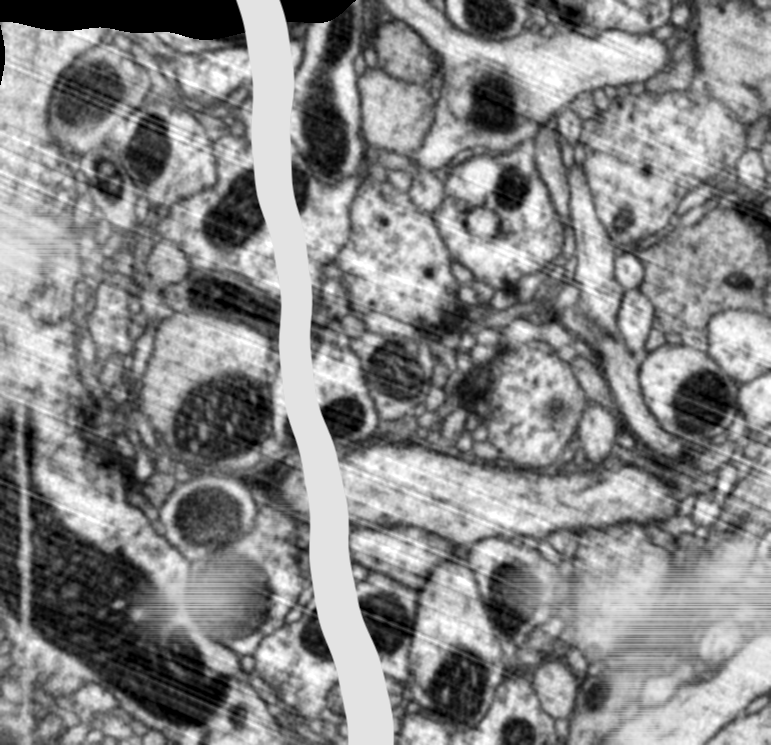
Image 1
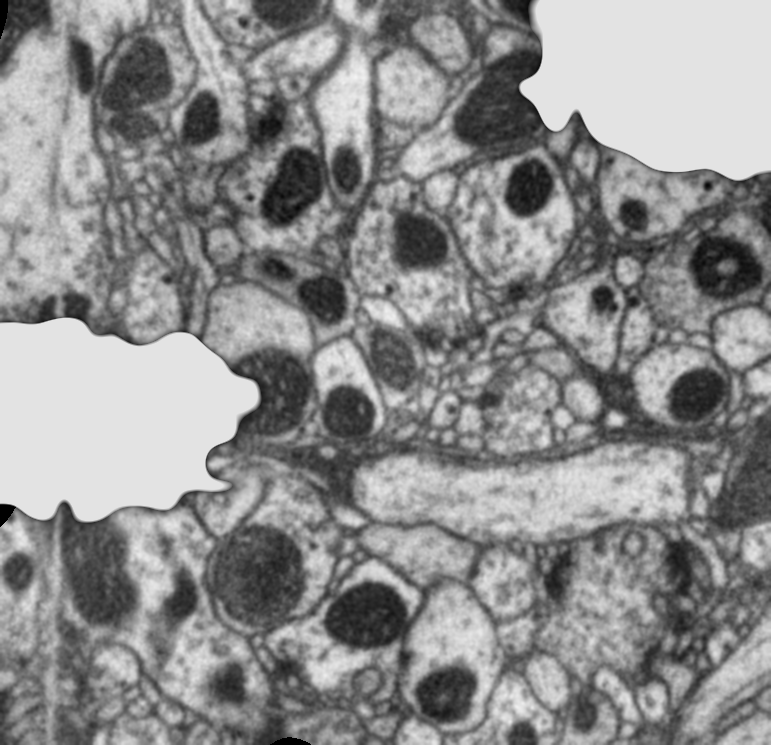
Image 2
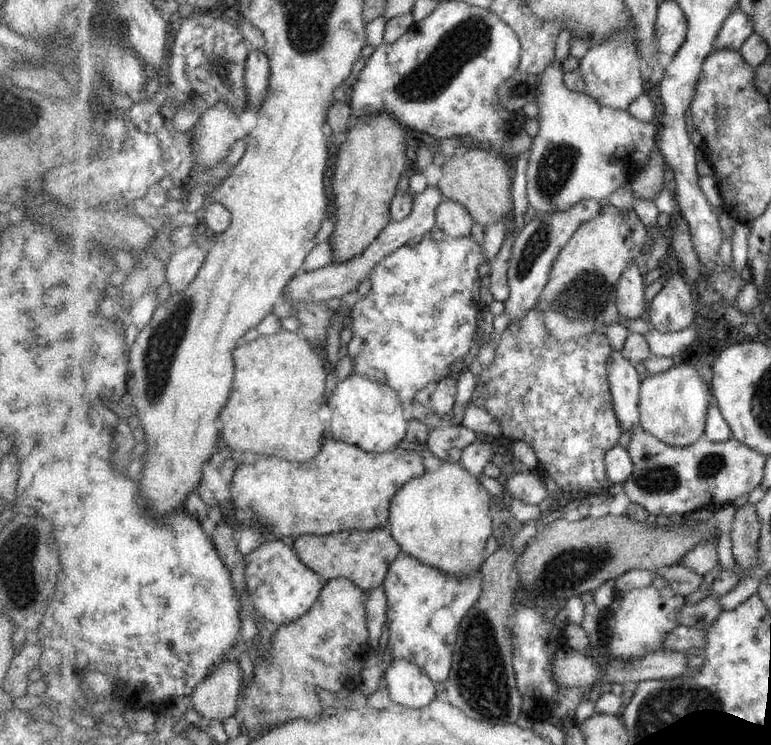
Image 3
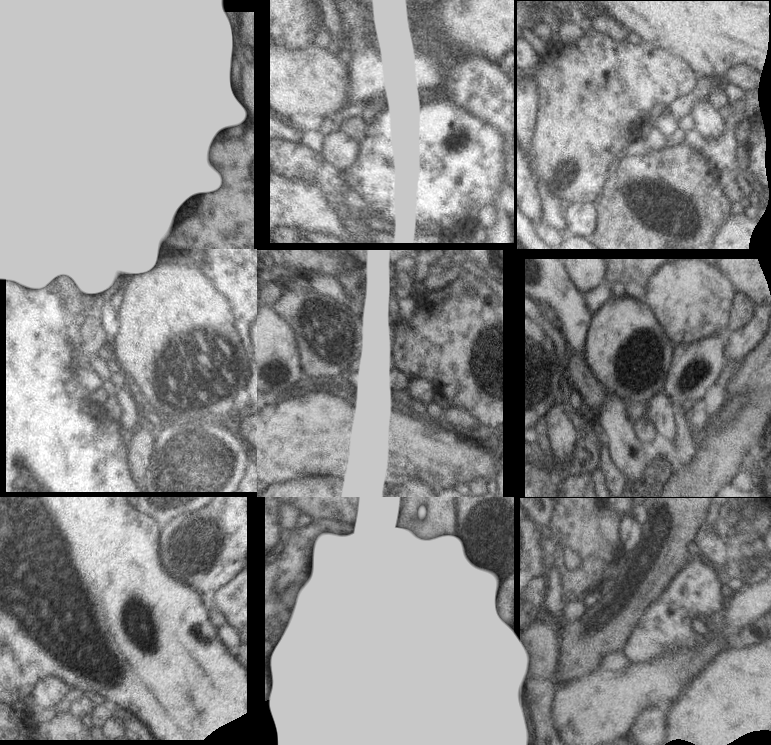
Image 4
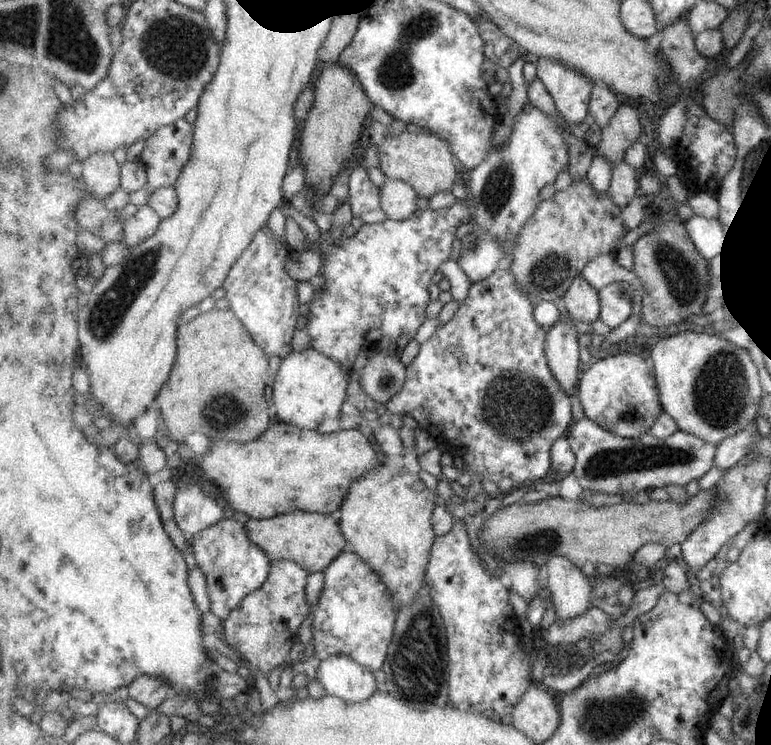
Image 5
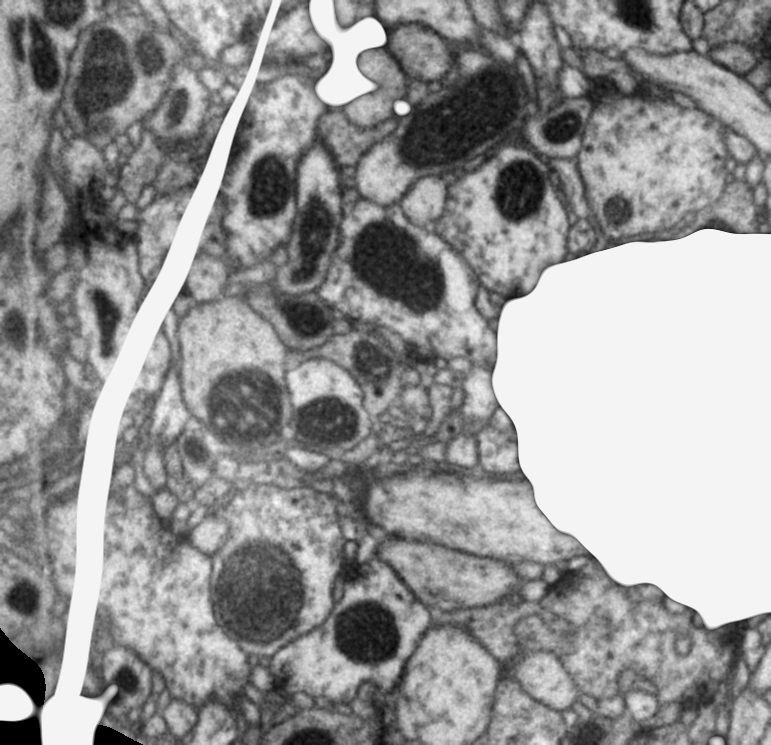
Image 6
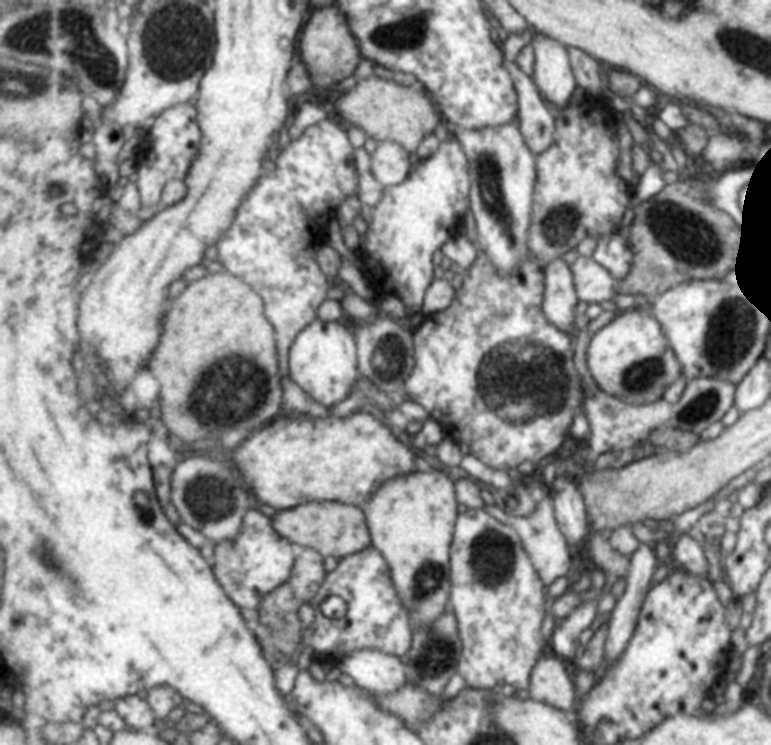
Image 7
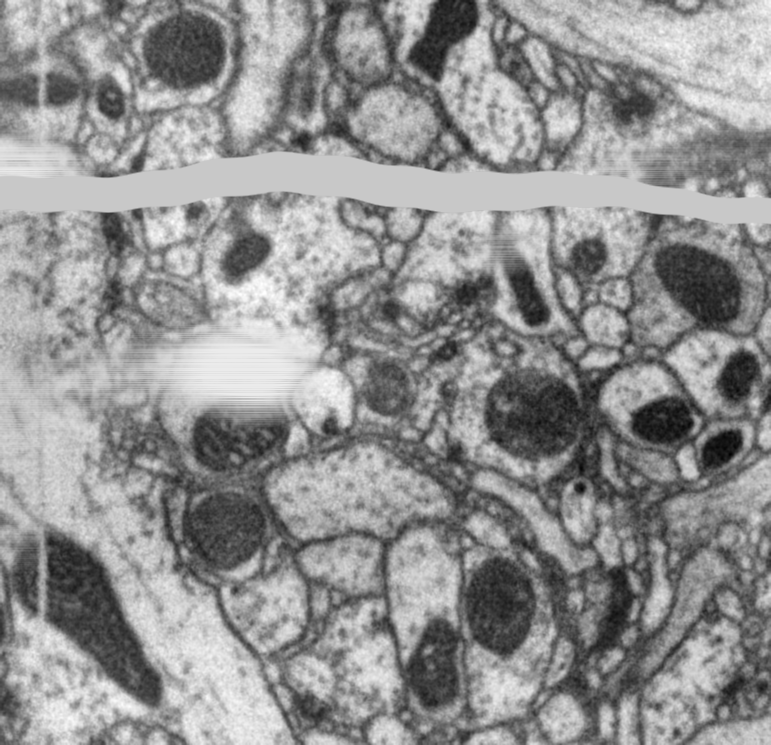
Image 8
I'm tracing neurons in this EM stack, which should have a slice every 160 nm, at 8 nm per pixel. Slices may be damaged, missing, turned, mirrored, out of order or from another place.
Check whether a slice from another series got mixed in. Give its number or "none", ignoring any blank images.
none

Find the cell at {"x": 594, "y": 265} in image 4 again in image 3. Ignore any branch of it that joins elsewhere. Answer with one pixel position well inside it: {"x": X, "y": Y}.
{"x": 632, "y": 294}

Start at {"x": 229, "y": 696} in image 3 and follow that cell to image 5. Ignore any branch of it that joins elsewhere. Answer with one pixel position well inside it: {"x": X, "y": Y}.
{"x": 149, "y": 691}

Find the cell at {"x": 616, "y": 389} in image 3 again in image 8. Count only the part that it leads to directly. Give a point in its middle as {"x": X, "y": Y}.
{"x": 572, "y": 296}

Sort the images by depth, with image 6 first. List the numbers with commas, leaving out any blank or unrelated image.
6, 2, 1, 4, 8, 7, 5, 3

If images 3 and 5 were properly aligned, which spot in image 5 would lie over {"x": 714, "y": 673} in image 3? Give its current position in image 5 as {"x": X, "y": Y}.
{"x": 654, "y": 668}

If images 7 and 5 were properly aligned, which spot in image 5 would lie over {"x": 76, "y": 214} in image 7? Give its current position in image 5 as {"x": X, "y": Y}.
{"x": 73, "y": 231}

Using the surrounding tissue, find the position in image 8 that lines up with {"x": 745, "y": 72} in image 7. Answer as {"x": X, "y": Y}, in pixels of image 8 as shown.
{"x": 770, "y": 74}

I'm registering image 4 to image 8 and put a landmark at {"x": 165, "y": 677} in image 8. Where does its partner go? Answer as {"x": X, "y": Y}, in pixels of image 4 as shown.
{"x": 103, "y": 635}

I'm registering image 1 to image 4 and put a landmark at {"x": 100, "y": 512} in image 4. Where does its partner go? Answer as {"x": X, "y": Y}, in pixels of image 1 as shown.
{"x": 135, "y": 551}

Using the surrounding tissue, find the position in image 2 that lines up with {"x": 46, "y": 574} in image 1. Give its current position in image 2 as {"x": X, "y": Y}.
{"x": 78, "y": 540}

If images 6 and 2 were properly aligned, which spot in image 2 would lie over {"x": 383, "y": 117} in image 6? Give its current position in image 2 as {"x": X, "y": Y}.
{"x": 415, "y": 107}

